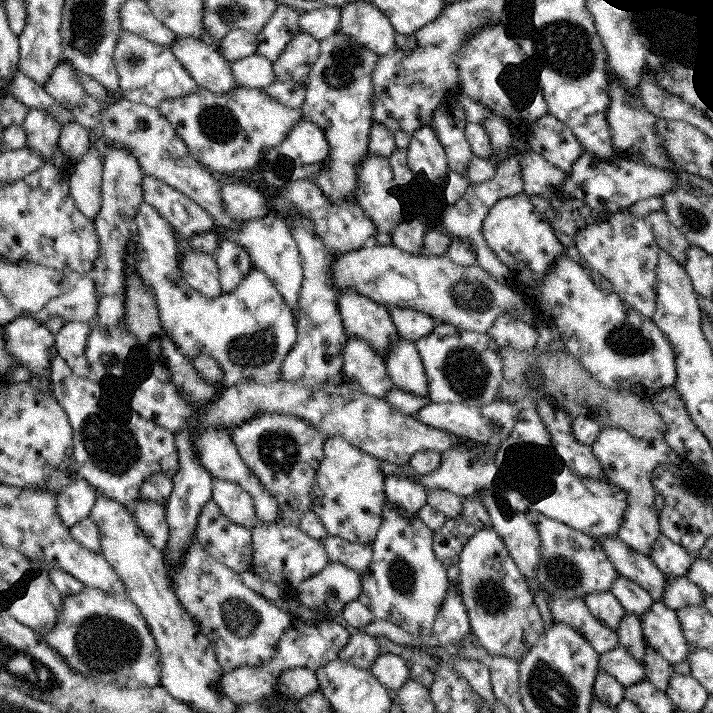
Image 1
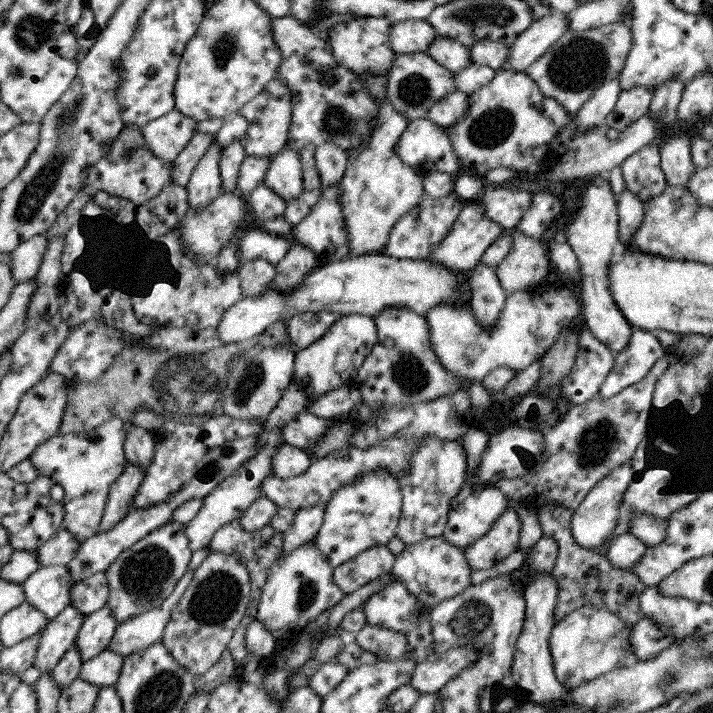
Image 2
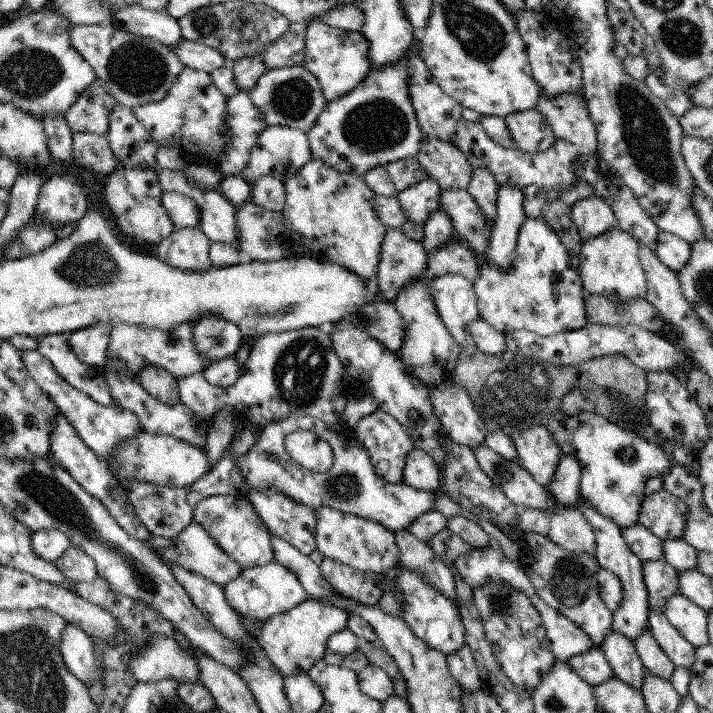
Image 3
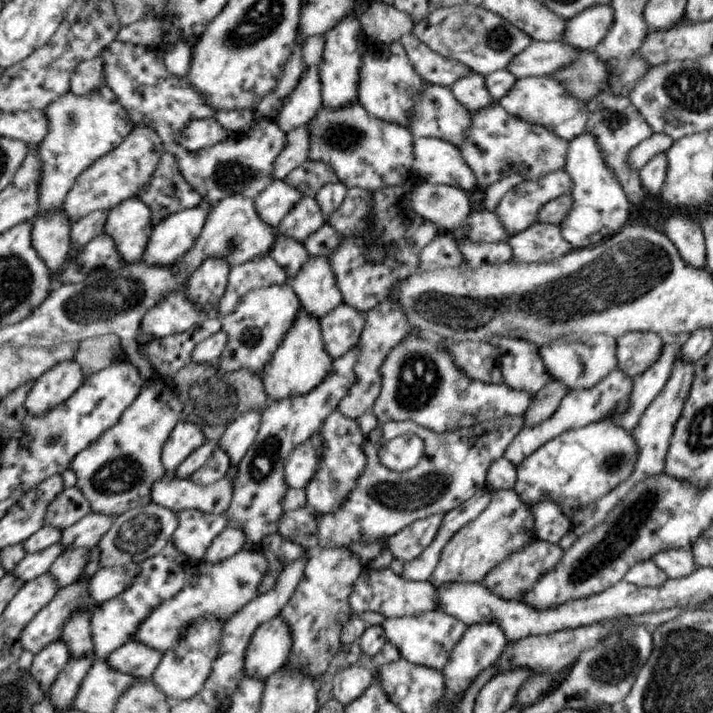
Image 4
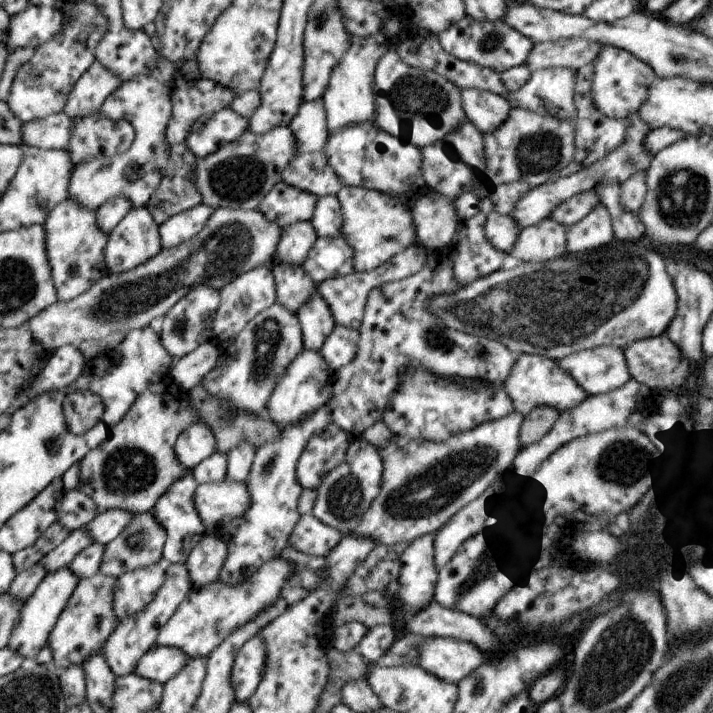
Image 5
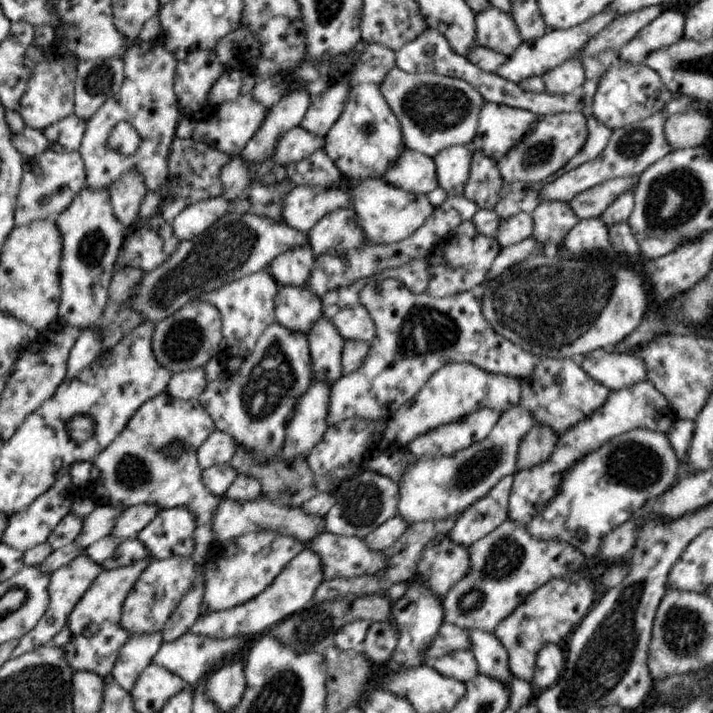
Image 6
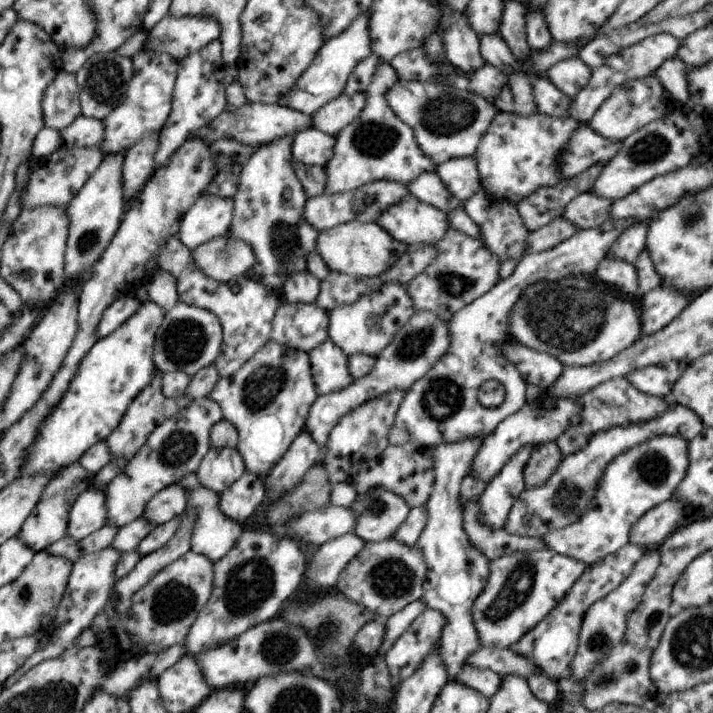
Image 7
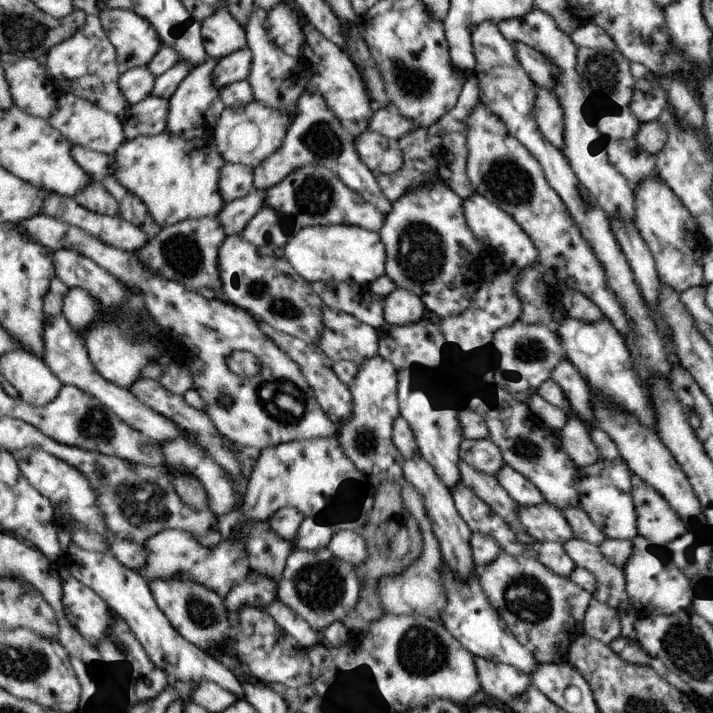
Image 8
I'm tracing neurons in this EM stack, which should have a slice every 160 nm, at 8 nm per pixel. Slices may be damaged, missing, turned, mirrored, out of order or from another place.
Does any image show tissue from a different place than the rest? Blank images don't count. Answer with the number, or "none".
none

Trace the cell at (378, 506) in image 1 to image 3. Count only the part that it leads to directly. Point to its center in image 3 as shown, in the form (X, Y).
(362, 545)

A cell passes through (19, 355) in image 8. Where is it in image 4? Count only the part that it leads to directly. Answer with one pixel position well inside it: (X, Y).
(583, 366)

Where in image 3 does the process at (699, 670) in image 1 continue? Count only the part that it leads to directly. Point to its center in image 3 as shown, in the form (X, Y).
(681, 653)

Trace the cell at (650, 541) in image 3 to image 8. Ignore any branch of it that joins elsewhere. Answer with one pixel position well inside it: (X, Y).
(522, 492)

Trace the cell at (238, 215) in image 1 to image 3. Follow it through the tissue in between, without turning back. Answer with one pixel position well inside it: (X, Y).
(182, 211)

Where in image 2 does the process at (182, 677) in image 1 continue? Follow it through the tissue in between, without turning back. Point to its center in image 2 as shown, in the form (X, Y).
(595, 520)

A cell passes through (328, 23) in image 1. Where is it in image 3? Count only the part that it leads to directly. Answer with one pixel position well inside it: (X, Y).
(288, 51)

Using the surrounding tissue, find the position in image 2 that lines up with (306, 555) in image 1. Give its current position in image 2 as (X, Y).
(406, 555)

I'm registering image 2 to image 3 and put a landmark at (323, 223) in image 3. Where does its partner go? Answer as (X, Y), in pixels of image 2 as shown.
(389, 223)

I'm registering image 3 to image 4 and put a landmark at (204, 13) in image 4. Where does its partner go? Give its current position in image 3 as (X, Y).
(511, 8)

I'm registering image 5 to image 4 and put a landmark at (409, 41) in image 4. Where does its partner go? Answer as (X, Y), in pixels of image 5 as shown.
(413, 37)

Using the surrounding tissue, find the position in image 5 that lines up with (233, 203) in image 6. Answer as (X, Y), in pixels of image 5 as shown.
(233, 205)

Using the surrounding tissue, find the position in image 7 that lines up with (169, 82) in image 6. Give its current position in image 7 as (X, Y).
(169, 85)

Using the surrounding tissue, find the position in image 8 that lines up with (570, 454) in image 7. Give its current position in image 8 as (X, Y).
(149, 458)

